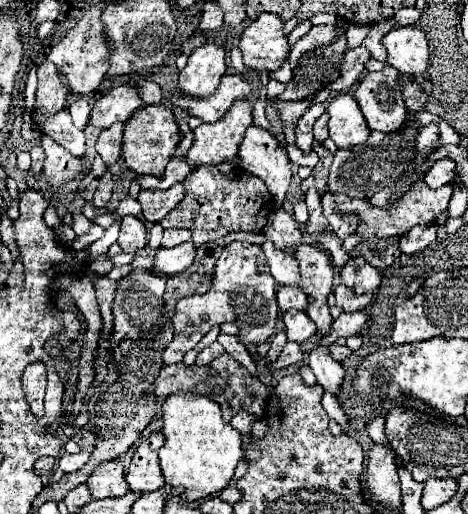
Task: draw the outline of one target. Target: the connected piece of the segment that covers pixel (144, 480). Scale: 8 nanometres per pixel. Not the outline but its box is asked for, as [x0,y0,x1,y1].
[126,433,164,495]

